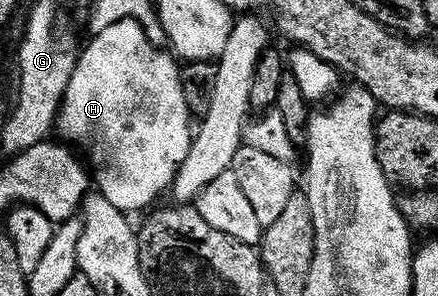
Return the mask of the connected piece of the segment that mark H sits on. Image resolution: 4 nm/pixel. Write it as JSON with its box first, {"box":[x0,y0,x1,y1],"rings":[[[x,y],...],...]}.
{"box":[55,18,194,212],"rings":[[[134,18],[108,24],[92,37],[79,50],[71,80],[67,80],[65,95],[61,97],[61,110],[55,123],[56,133],[61,133],[60,137],[76,147],[85,158],[89,157],[87,166],[92,181],[97,181],[96,189],[107,200],[111,200],[115,208],[132,212],[144,206],[152,207],[152,202],[164,190],[166,193],[172,187],[177,169],[183,164],[189,146],[193,143],[194,131],[189,130],[191,115],[187,100],[184,99],[182,67],[168,49],[149,42],[144,28]]]}

